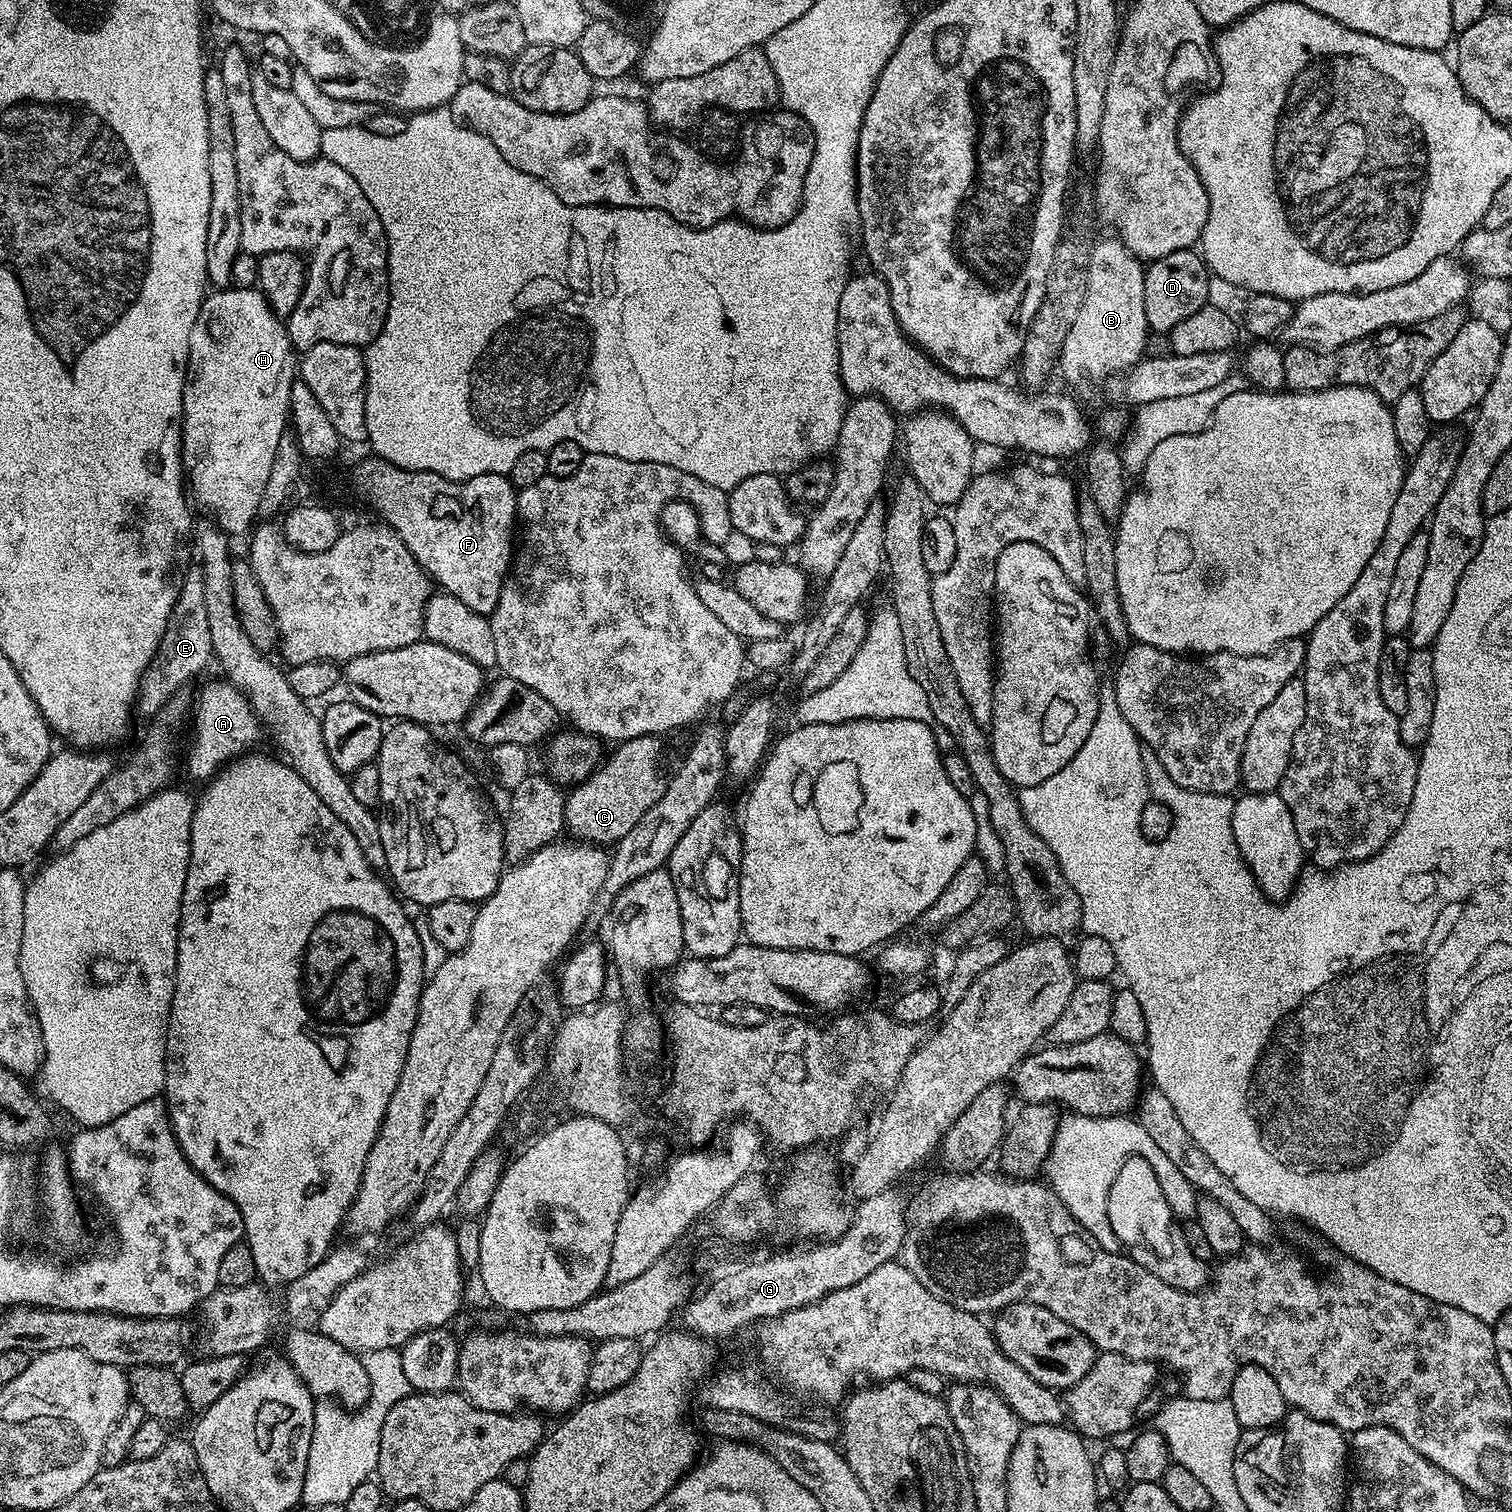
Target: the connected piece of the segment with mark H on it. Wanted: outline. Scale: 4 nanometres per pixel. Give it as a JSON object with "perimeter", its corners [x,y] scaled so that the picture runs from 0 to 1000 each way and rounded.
{"perimeter":[[[153,189],[140,192],[132,199],[131,210],[126,218],[126,229],[123,231],[123,245],[122,247],[122,277],[120,278],[120,301],[122,310],[126,313],[126,328],[134,335],[138,336],[144,349],[151,353],[163,353],[170,345],[173,332],[173,324],[176,324],[176,319],[179,317],[179,308],[181,308],[181,300],[184,300],[184,292],[189,287],[192,278],[190,276],[190,264],[194,251],[197,249],[197,235],[194,232],[188,212],[181,206],[177,198],[169,190],[155,190]]]}

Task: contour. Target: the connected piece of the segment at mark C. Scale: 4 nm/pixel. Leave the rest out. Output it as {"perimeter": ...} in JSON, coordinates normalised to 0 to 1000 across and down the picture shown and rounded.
{"perimeter":[[[423,487],[416,489],[411,489],[407,493],[405,498],[399,501],[398,505],[394,511],[390,511],[384,519],[380,519],[373,528],[373,546],[375,552],[387,558],[395,560],[406,560],[417,548],[421,545],[425,538],[438,528],[440,518],[440,511],[437,509],[437,499],[439,497],[440,490],[436,487]]]}

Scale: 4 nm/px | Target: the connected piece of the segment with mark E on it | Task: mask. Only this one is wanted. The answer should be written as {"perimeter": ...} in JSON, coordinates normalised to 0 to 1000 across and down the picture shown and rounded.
{"perimeter":[[[128,374],[118,384],[115,402],[111,406],[111,413],[106,419],[106,427],[93,449],[89,468],[93,468],[94,473],[103,474],[108,465],[121,456],[119,454],[124,450],[128,449],[141,437],[139,411],[136,409],[136,385],[134,378]]]}

